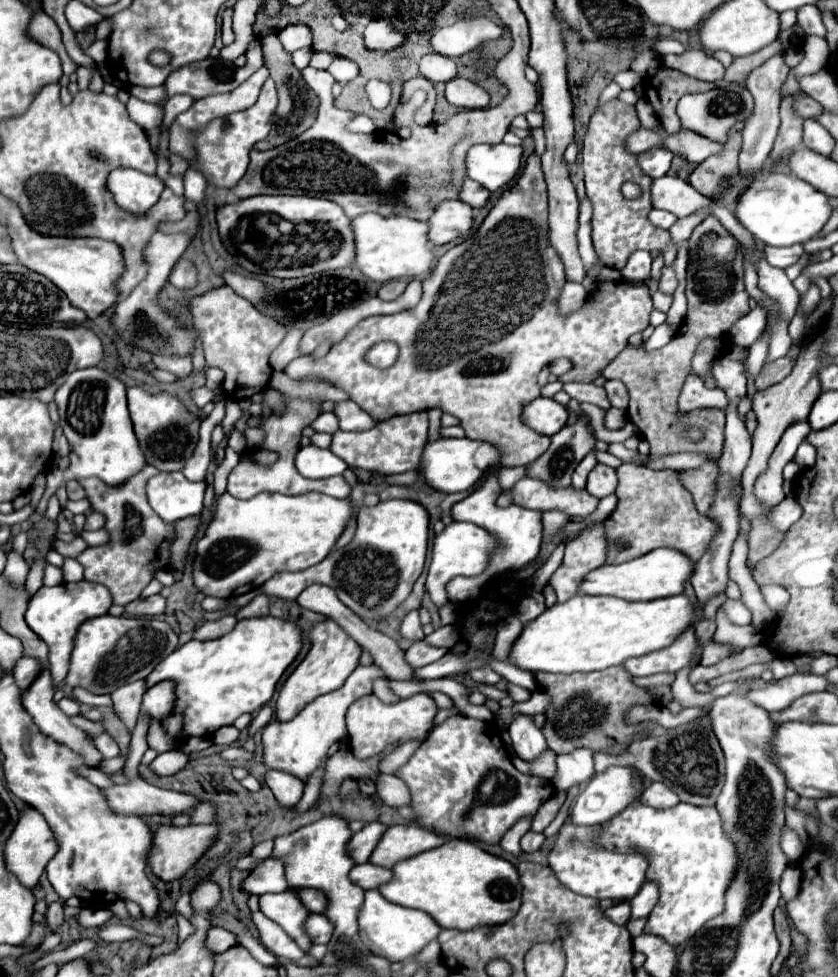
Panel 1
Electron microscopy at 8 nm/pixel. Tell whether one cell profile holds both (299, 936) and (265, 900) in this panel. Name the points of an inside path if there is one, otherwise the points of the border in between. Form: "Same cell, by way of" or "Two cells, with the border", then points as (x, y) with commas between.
Same cell, by way of (287, 914)

